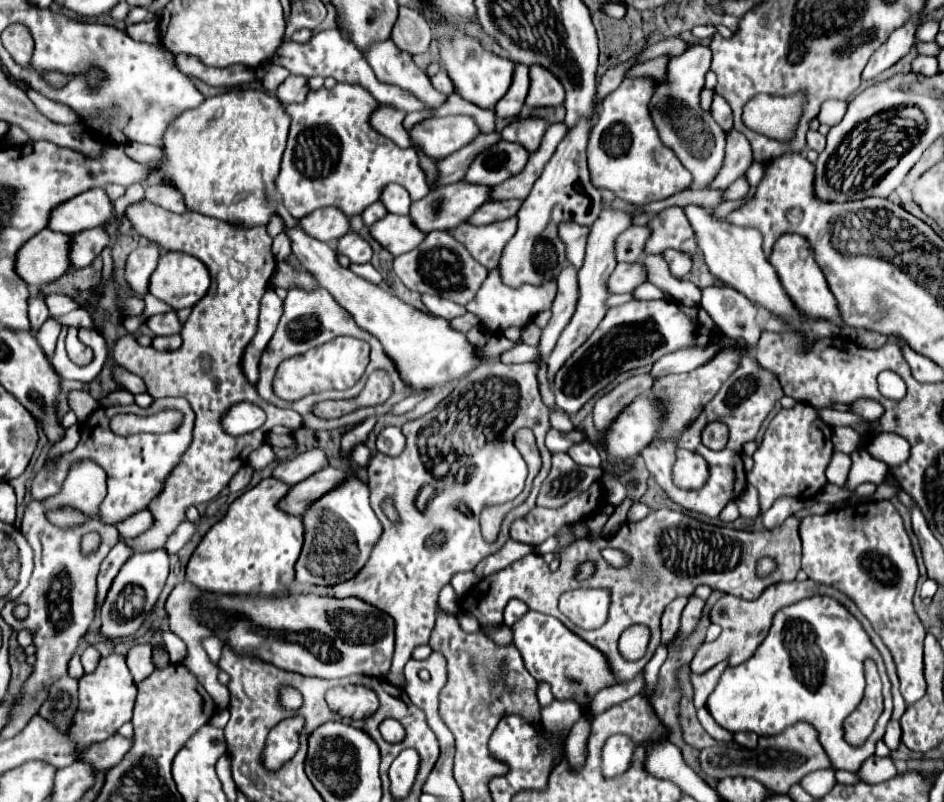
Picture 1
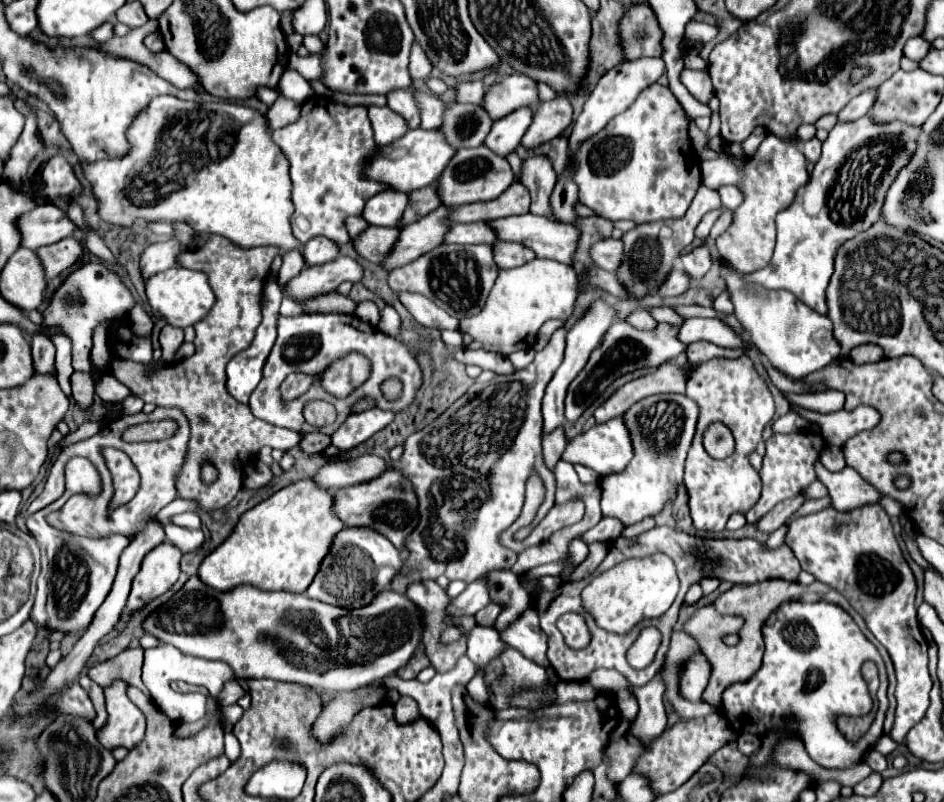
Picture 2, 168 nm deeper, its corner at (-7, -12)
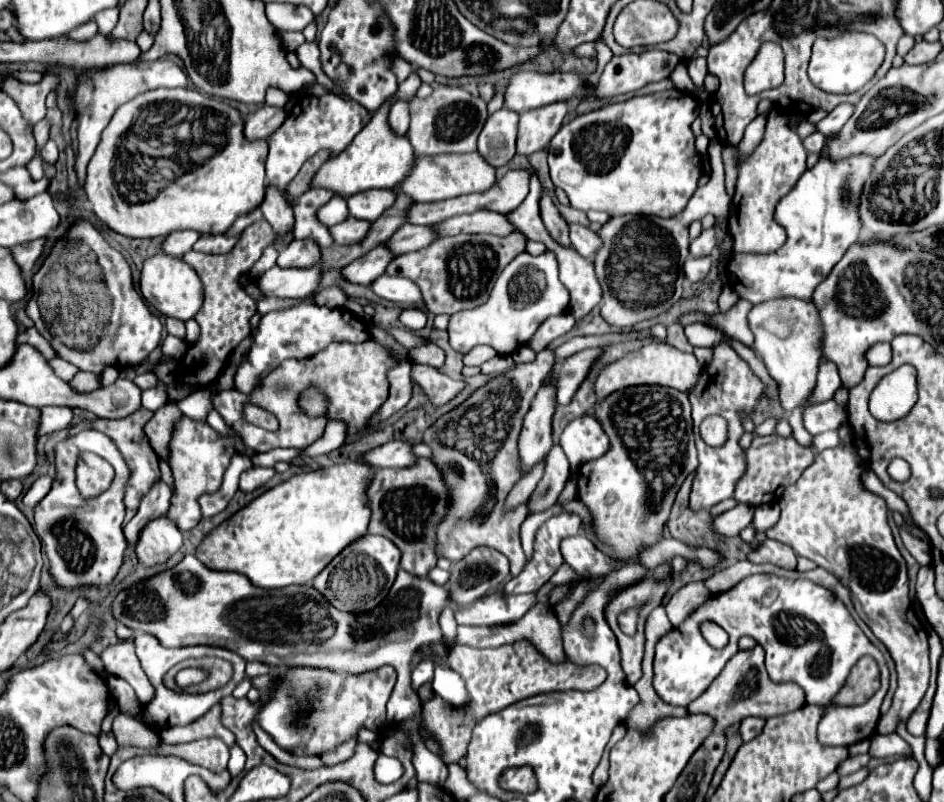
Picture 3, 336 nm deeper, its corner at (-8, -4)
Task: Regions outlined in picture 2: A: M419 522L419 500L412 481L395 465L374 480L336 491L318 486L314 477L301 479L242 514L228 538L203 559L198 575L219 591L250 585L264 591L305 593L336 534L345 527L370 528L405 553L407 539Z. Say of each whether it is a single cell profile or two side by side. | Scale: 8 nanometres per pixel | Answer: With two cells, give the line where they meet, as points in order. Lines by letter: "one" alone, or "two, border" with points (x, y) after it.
A: two, border (334, 491), (334, 512), (346, 526)

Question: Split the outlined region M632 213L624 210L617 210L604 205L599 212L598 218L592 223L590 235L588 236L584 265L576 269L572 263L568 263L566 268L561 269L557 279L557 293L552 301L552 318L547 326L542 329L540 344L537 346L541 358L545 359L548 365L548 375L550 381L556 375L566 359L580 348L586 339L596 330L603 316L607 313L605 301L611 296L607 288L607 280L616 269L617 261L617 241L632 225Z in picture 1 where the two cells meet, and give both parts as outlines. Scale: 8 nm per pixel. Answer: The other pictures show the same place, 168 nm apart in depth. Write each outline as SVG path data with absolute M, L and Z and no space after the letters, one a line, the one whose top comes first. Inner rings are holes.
M604 205L599 212L598 218L592 223L590 235L588 236L584 265L578 269L579 297L576 304L575 312L570 323L564 328L558 337L556 347L552 351L552 355L545 359L548 365L548 375L550 381L556 375L566 359L580 348L586 339L596 330L603 316L607 313L605 301L611 296L607 288L607 280L616 269L617 261L617 241L630 226L632 225L632 213L624 210L617 210L613 207Z
M572 263L561 269L557 279L557 293L552 301L552 318L542 329L540 344L537 346L542 359L548 359L556 347L560 333L570 323L579 297L578 269Z

